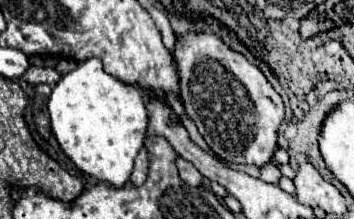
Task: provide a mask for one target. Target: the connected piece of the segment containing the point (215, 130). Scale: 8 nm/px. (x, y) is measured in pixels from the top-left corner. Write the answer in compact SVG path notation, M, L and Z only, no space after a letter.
M189 32L177 36L173 58L179 68L181 100L187 110L187 116L197 124L199 134L213 148L213 152L237 164L267 164L273 156L273 150L277 148L277 128L283 120L283 100L273 90L263 72L255 64L251 64L243 54L231 50L219 36L209 32Z

